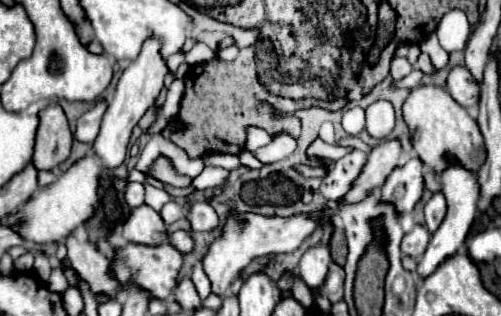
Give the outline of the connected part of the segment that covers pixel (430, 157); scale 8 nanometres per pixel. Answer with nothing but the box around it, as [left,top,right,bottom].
[403,86,485,176]

